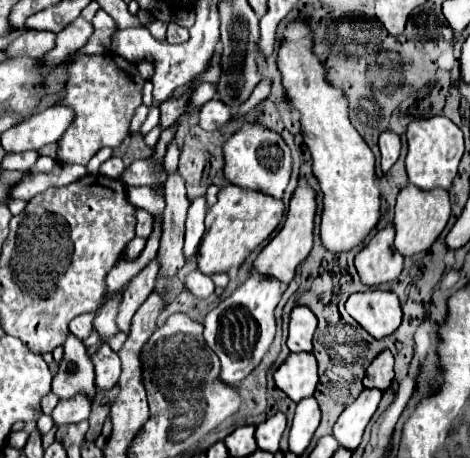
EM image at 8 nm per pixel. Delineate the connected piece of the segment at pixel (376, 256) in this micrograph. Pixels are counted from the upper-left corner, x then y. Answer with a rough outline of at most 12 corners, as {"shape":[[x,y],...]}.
{"shape":[[386,226],[356,254],[362,284],[394,282],[404,258]]}

